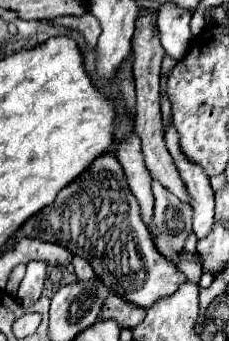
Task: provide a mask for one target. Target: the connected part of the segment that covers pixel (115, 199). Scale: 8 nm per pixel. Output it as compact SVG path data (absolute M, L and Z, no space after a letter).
M115 154L95 160L75 182L65 186L51 206L45 206L31 222L23 224L17 238L41 238L67 248L71 254L87 258L95 274L111 286L113 294L149 308L155 300L171 296L187 278L167 262L153 244L147 226L141 222L139 204L131 194L123 168Z

